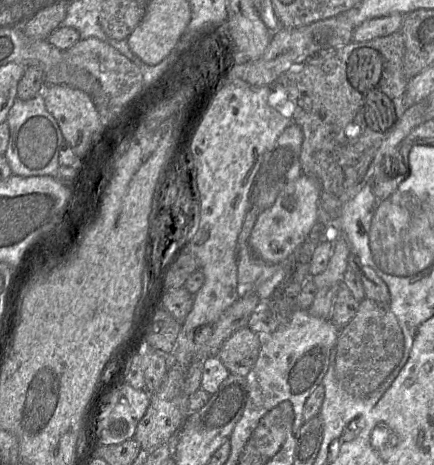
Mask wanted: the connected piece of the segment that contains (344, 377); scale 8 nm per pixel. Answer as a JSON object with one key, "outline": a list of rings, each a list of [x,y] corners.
{"outline":[[[364,298],[355,316],[339,328],[335,346],[335,376],[340,388],[348,395],[371,397],[400,363],[404,337],[389,304]]]}

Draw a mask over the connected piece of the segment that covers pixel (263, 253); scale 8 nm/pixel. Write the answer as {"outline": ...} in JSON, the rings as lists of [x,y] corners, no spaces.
{"outline":[[[305,174],[289,183],[280,192],[274,204],[260,212],[257,217],[248,240],[254,254],[269,264],[285,263],[318,222],[319,194],[318,183]]]}

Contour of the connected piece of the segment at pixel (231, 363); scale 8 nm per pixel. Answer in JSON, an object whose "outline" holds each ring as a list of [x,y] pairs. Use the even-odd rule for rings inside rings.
{"outline":[[[248,327],[235,331],[220,346],[217,356],[230,374],[246,376],[261,349],[262,337]]]}

